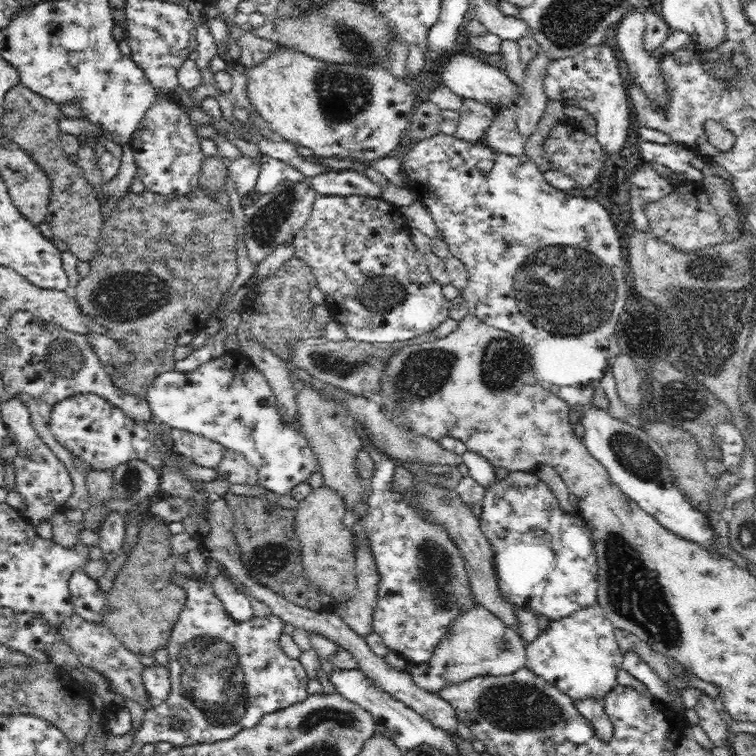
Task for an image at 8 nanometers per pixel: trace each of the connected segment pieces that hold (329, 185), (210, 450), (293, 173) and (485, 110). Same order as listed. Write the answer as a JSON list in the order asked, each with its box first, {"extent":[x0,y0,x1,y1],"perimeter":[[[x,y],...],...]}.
[{"extent":[308,169,382,198],"perimeter":[[[332,169],[308,180],[309,184],[320,195],[366,196],[376,198],[382,196],[382,187],[368,179],[362,170]]]},{"extent":[170,428,225,469],"perimeter":[[[171,428],[170,436],[173,438],[174,451],[178,452],[186,463],[218,469],[225,450],[221,444],[205,436],[176,428]]]},{"extent":[255,156,308,194],"perimeter":[[[270,156],[262,157],[260,169],[255,191],[261,194],[270,193],[273,188],[286,181],[294,183],[308,180],[300,170]]]},{"extent":[454,98,496,143],"perimeter":[[[470,98],[463,99],[462,111],[454,135],[468,143],[484,142],[486,130],[496,113],[496,107],[485,102]]]}]

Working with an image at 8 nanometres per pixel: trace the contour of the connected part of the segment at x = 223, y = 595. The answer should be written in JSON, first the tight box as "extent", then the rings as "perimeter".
{"extent":[210,574,253,623],"perimeter":[[[219,574],[210,580],[216,596],[223,602],[226,613],[238,623],[246,623],[253,618],[253,610],[248,595],[244,595],[228,575]]]}

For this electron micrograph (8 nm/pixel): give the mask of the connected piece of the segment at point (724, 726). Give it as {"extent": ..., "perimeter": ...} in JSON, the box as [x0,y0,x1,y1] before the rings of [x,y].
{"extent":[695,692,731,747],"perimeter":[[[702,692],[695,709],[699,716],[699,725],[710,737],[714,747],[729,746],[731,743],[729,722],[720,717],[714,699]]]}

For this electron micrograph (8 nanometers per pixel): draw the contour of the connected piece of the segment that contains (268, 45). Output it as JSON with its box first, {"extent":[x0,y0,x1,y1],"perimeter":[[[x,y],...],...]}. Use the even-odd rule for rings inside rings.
{"extent":[229,26,278,69],"perimeter":[[[238,26],[229,31],[229,33],[235,35],[234,39],[240,46],[239,62],[245,65],[246,68],[251,69],[259,65],[264,59],[277,51],[278,43],[276,41],[254,36],[252,32],[246,32]]]}

